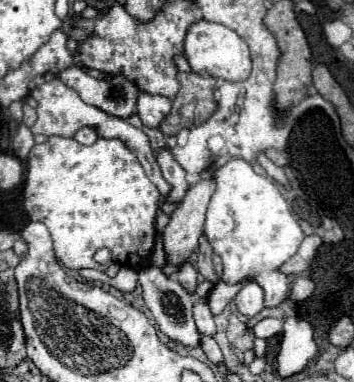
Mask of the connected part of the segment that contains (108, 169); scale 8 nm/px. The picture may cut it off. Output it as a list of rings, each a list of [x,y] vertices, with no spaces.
[[[49,137],[45,143],[35,145],[29,151],[29,161],[27,161],[27,175],[25,175],[25,189],[23,189],[23,209],[29,215],[31,221],[41,221],[47,225],[51,237],[53,237],[53,247],[55,247],[55,257],[63,263],[63,267],[67,269],[81,269],[81,267],[91,267],[91,269],[99,269],[99,271],[107,271],[107,265],[99,265],[97,261],[93,261],[93,253],[99,247],[109,247],[113,251],[113,259],[117,263],[123,263],[127,267],[133,269],[145,269],[149,267],[149,257],[157,239],[157,231],[155,231],[155,215],[157,215],[157,203],[161,199],[161,193],[157,191],[157,187],[147,179],[141,163],[137,161],[135,153],[131,149],[125,147],[123,141],[119,139],[97,139],[93,145],[81,145],[75,139],[67,139],[67,137]]]

